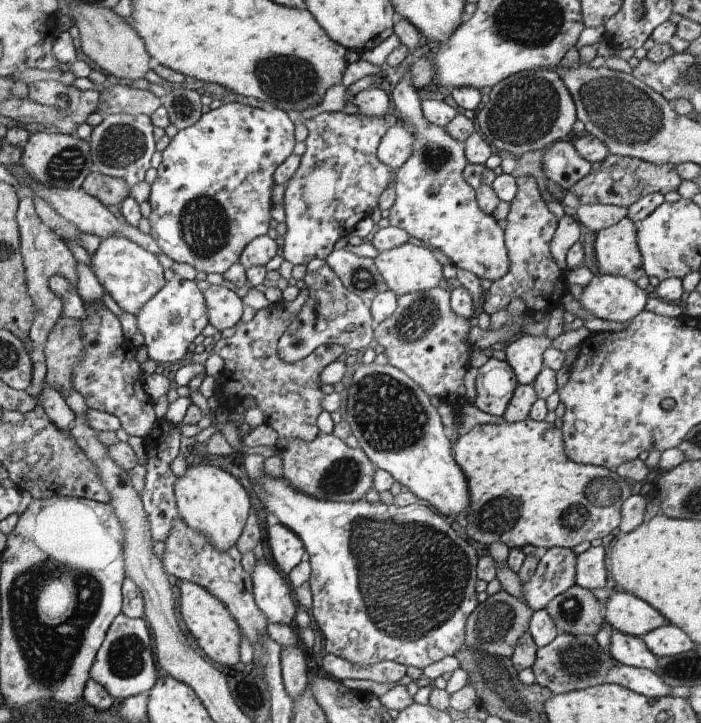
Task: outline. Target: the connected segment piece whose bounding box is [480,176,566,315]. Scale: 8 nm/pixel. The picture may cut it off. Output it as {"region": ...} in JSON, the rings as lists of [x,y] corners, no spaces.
{"region":[[[520,176],[516,180],[517,197],[510,204],[505,231],[511,267],[502,279],[495,281],[490,290],[485,292],[480,309],[492,315],[502,308],[507,308],[514,298],[520,298],[528,313],[543,311],[550,314],[556,307],[562,306],[566,293],[564,276],[551,254],[552,236],[556,232],[558,222],[540,198],[536,180],[532,176]]]}

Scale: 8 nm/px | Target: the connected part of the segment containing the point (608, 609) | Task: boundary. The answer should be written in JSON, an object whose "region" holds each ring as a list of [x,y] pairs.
{"region":[[[617,588],[603,605],[603,613],[604,620],[613,630],[634,637],[644,637],[647,633],[668,624],[660,612],[620,588]]]}

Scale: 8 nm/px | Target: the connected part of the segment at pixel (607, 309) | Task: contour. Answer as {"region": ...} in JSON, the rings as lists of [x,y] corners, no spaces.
{"region":[[[598,273],[583,288],[578,298],[582,308],[610,322],[632,321],[645,311],[649,299],[647,290],[641,290],[632,280],[619,275]]]}

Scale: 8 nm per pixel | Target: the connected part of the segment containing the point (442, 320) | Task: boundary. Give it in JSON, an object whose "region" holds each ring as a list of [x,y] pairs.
{"region":[[[442,286],[432,288],[430,291],[412,292],[397,298],[397,311],[380,325],[376,326],[374,338],[382,345],[388,363],[404,372],[411,380],[417,382],[424,388],[429,396],[438,398],[440,402],[446,402],[456,410],[456,422],[454,427],[462,424],[459,411],[468,402],[466,388],[464,387],[464,376],[470,364],[470,324],[468,319],[458,316],[450,308],[450,292]]]}

